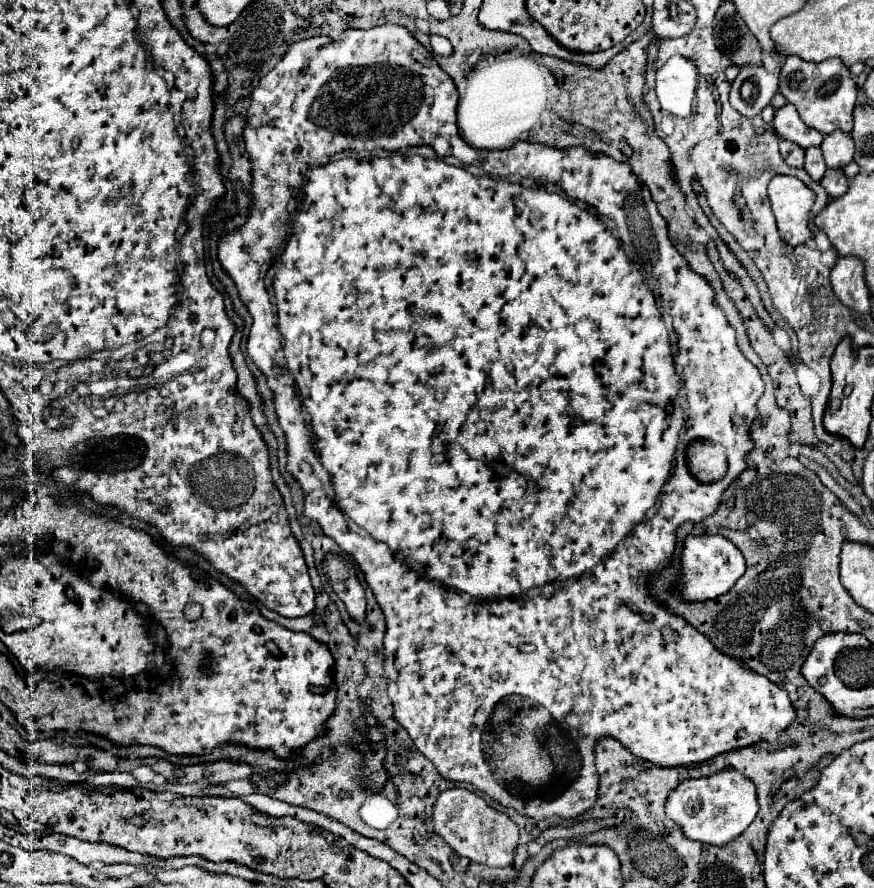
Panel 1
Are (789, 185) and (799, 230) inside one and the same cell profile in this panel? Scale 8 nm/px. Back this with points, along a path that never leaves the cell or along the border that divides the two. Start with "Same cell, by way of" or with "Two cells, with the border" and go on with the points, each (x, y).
Same cell, by way of (795, 208)

